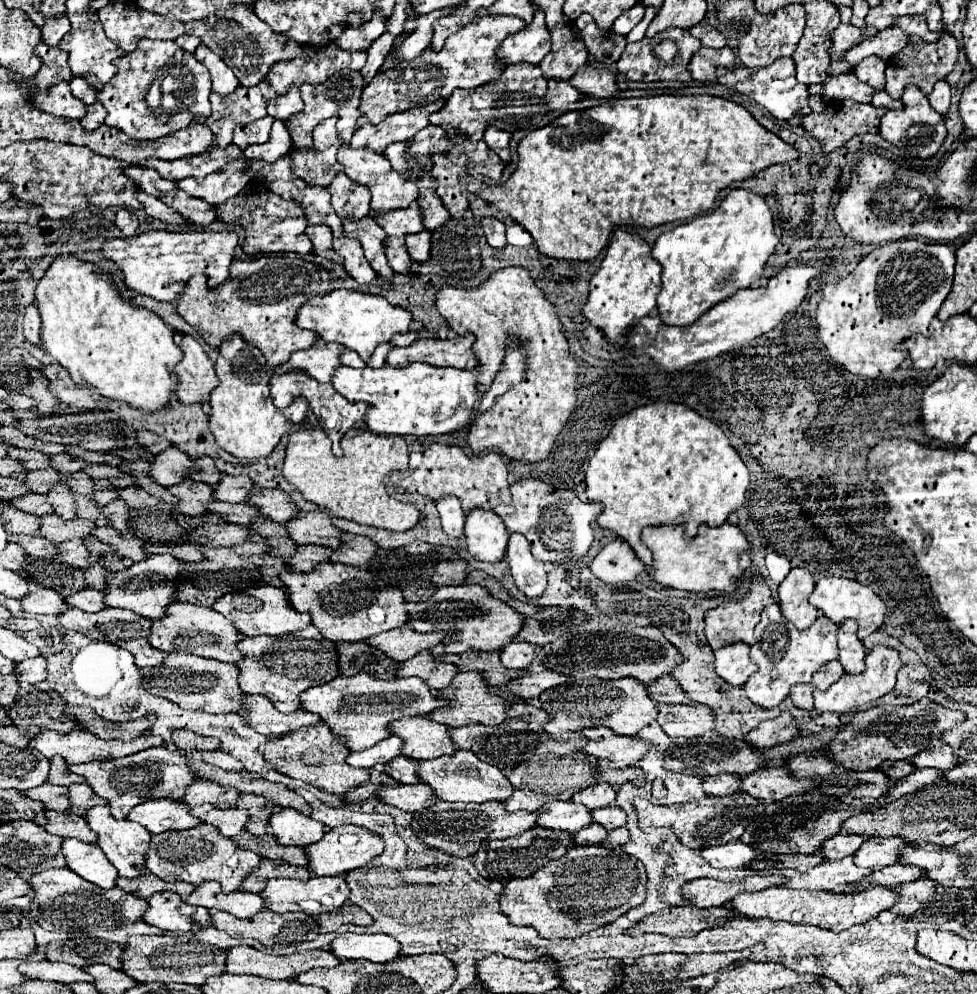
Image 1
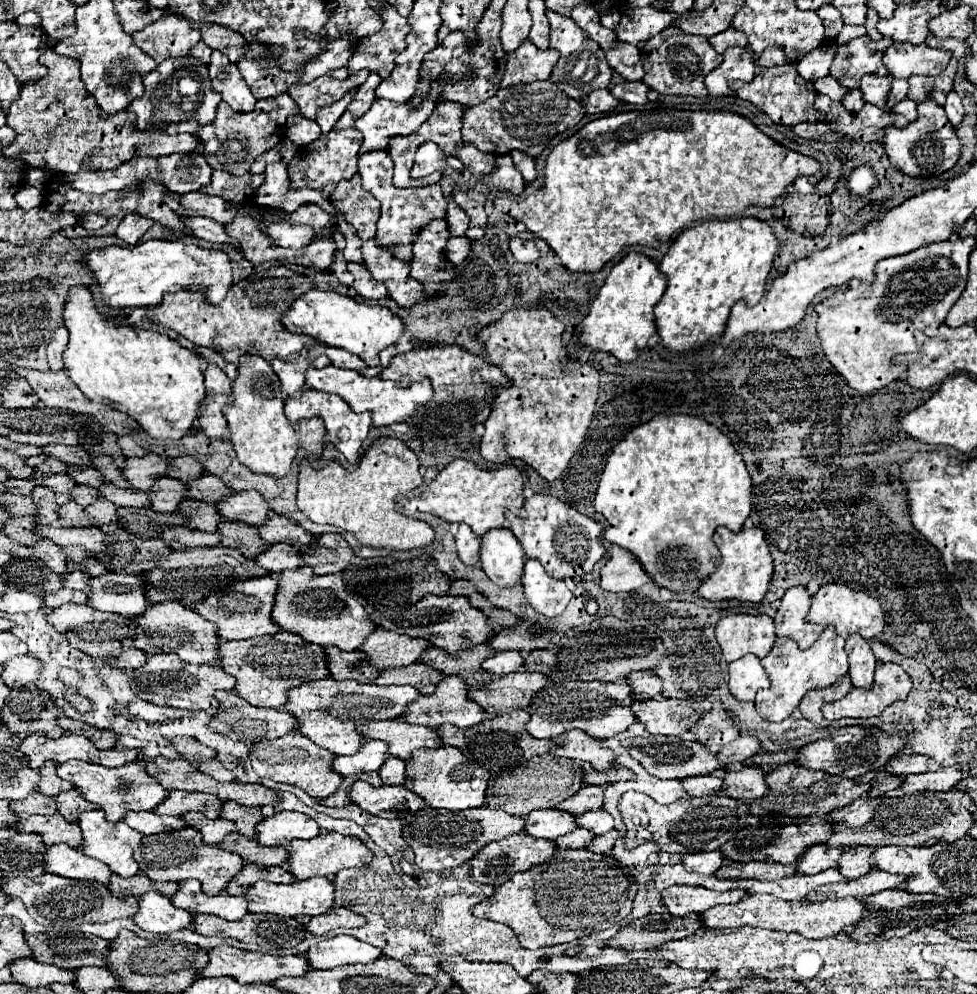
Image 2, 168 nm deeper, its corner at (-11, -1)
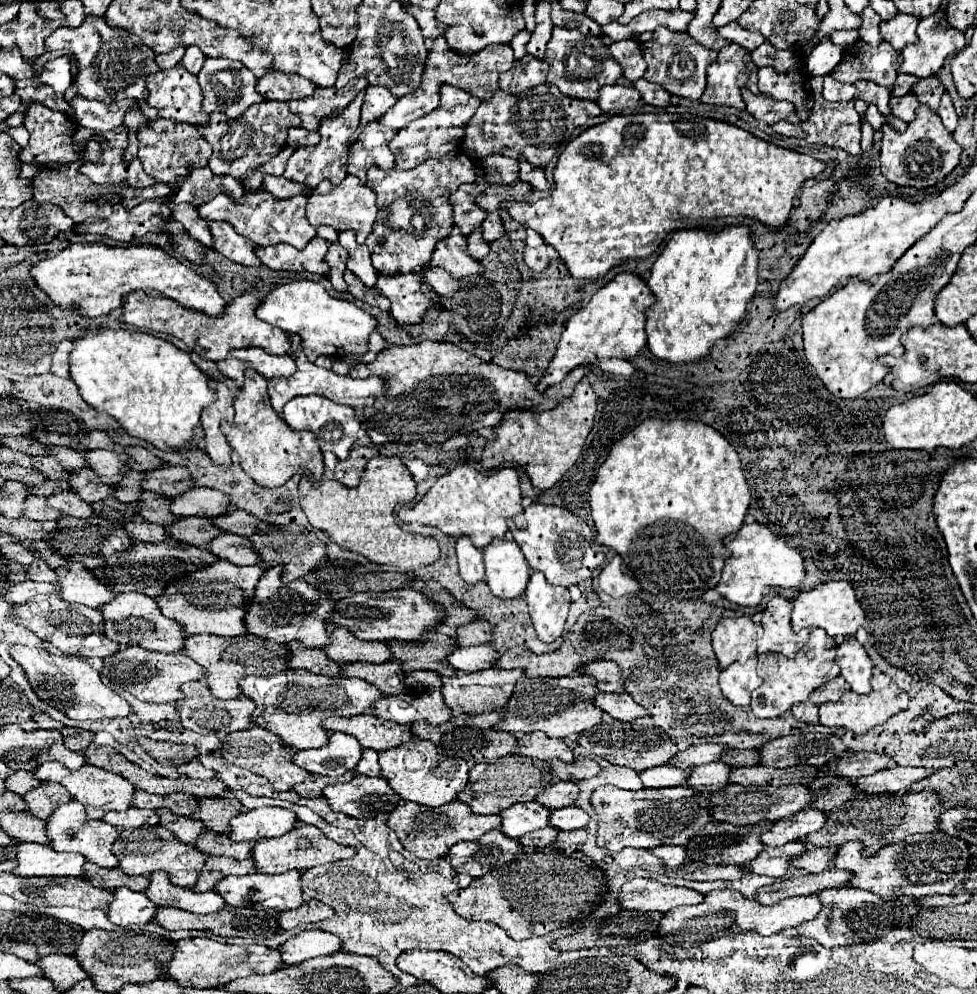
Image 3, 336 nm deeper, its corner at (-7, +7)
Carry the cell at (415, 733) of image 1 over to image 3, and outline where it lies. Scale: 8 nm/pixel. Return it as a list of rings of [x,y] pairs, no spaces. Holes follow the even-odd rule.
[[[354,715],[354,717],[330,717],[322,725],[330,731],[342,731],[354,735],[364,749],[386,751],[412,739],[410,725],[378,719],[376,715]]]

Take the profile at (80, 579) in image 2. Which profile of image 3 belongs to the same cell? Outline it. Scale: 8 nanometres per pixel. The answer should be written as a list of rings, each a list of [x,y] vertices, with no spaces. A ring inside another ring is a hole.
[[[36,559],[32,565],[28,565],[28,573],[30,573],[30,579],[34,579],[34,581],[50,581],[50,583],[58,581],[56,569],[50,567],[48,563],[44,563],[42,559]]]

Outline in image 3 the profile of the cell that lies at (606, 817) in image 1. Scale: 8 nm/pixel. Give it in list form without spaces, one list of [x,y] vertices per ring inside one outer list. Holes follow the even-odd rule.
[[[570,805],[562,809],[554,809],[550,817],[550,825],[560,831],[572,831],[572,829],[584,829],[590,823],[590,819],[592,817],[586,811],[582,811],[576,805]]]

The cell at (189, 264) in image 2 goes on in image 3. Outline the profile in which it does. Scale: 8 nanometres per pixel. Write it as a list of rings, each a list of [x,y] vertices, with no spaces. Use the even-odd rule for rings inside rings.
[[[74,243],[58,251],[58,255],[40,261],[30,273],[56,305],[64,309],[76,305],[80,313],[88,317],[106,315],[112,309],[118,309],[122,305],[122,299],[136,289],[166,295],[180,301],[184,307],[198,309],[208,315],[220,315],[226,307],[226,301],[218,295],[212,279],[188,269],[188,265],[184,265],[158,245],[110,247],[106,243]]]

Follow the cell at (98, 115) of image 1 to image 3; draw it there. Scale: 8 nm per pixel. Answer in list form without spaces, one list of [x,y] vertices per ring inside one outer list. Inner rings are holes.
[[[86,15],[80,27],[62,27],[56,29],[46,39],[46,51],[68,49],[76,55],[80,63],[80,73],[72,87],[78,97],[84,99],[100,99],[100,101],[116,101],[116,99],[146,99],[146,75],[160,71],[154,61],[154,51],[142,43],[138,35],[130,35],[130,31],[114,29],[106,23],[106,19],[98,19],[96,15]]]

